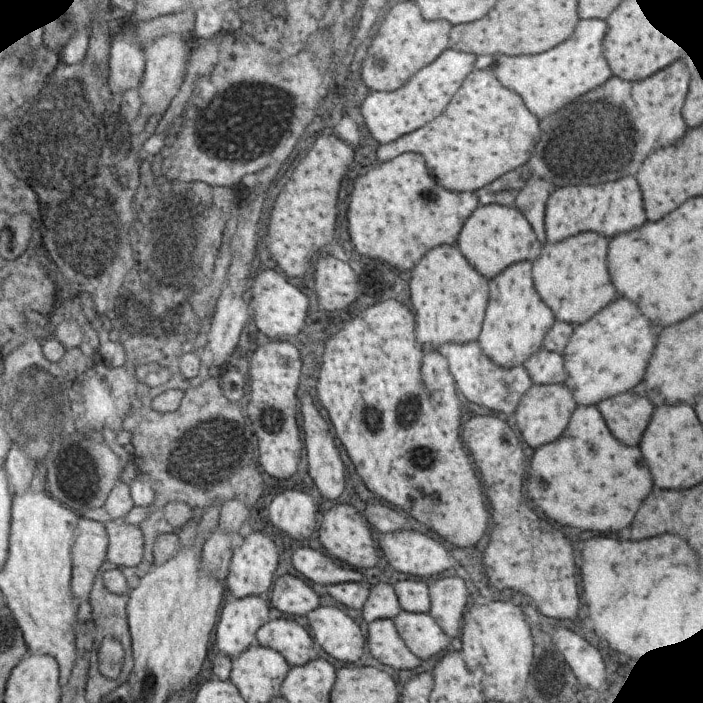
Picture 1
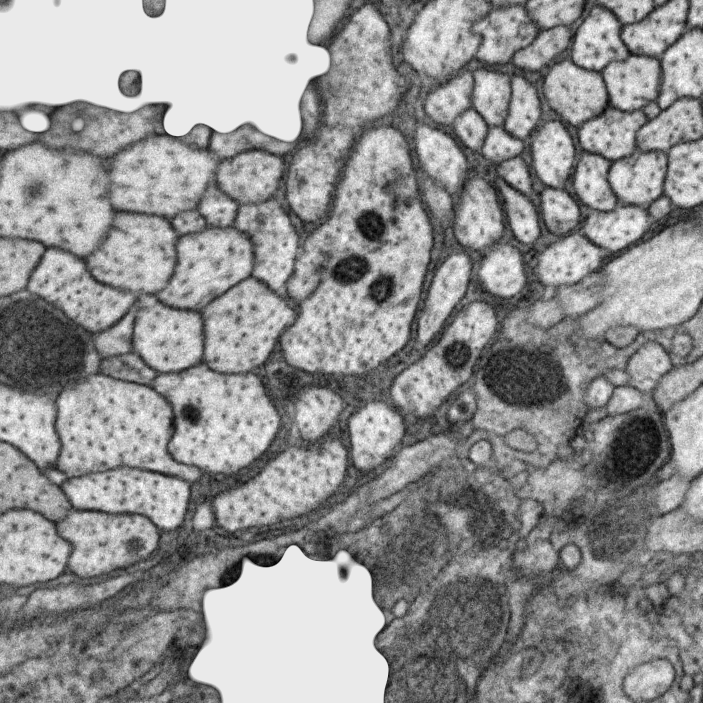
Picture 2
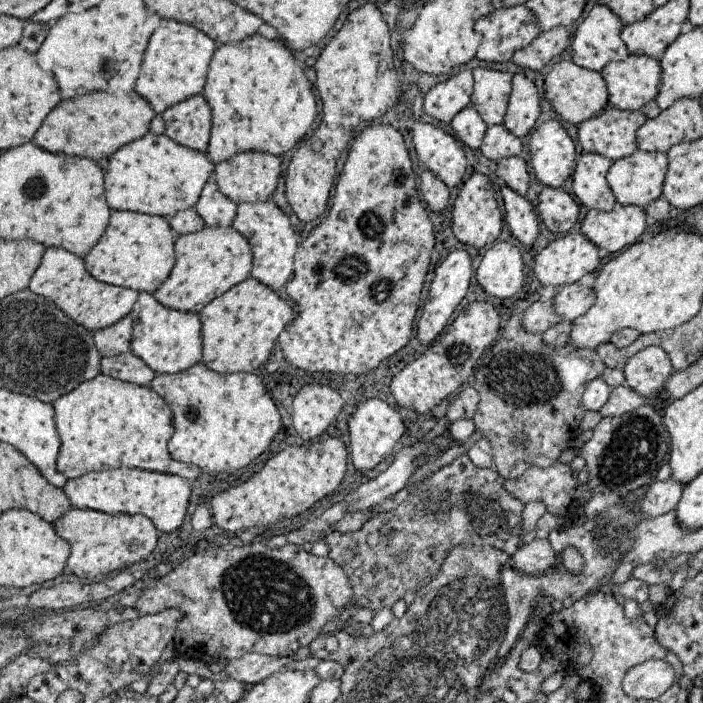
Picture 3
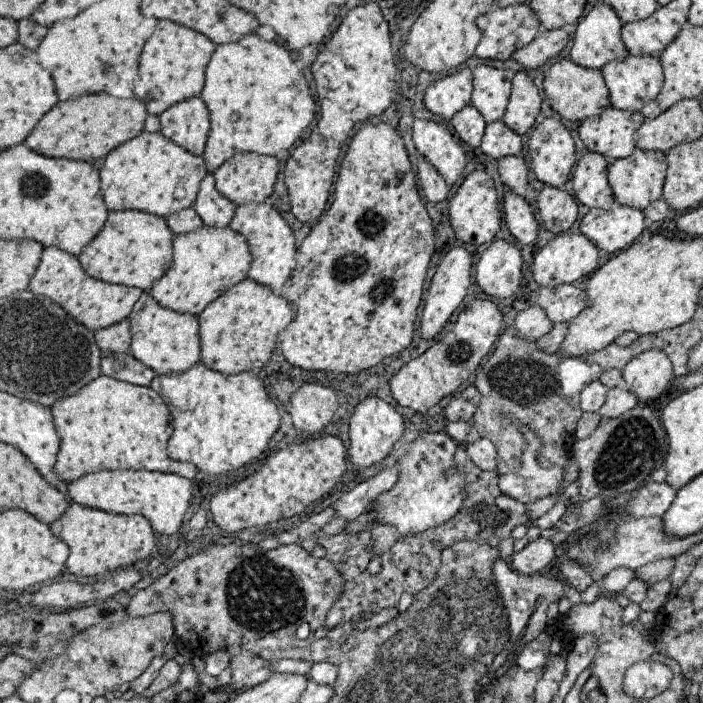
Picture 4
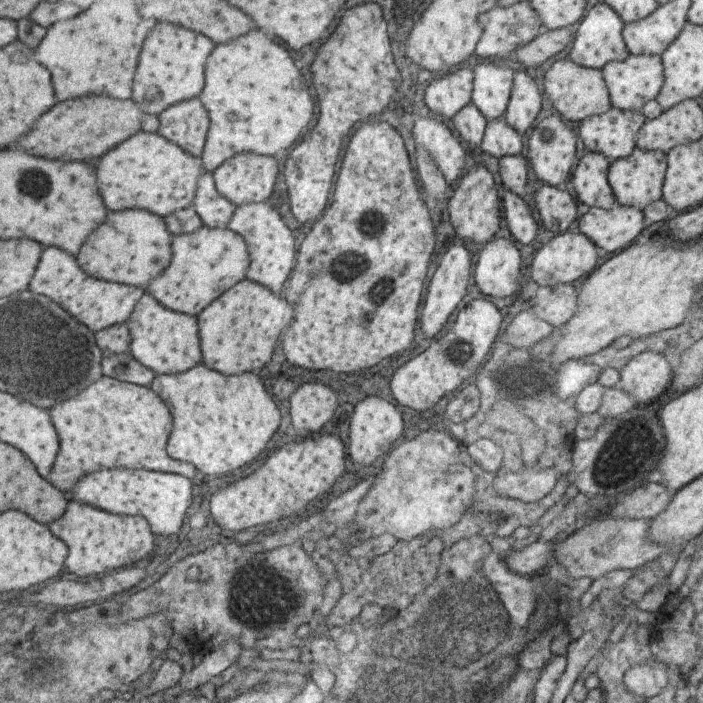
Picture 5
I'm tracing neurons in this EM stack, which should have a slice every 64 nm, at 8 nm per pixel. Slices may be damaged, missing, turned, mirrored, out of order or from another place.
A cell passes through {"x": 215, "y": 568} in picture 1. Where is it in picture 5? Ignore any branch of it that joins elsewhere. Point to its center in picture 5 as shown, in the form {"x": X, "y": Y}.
{"x": 560, "y": 306}

